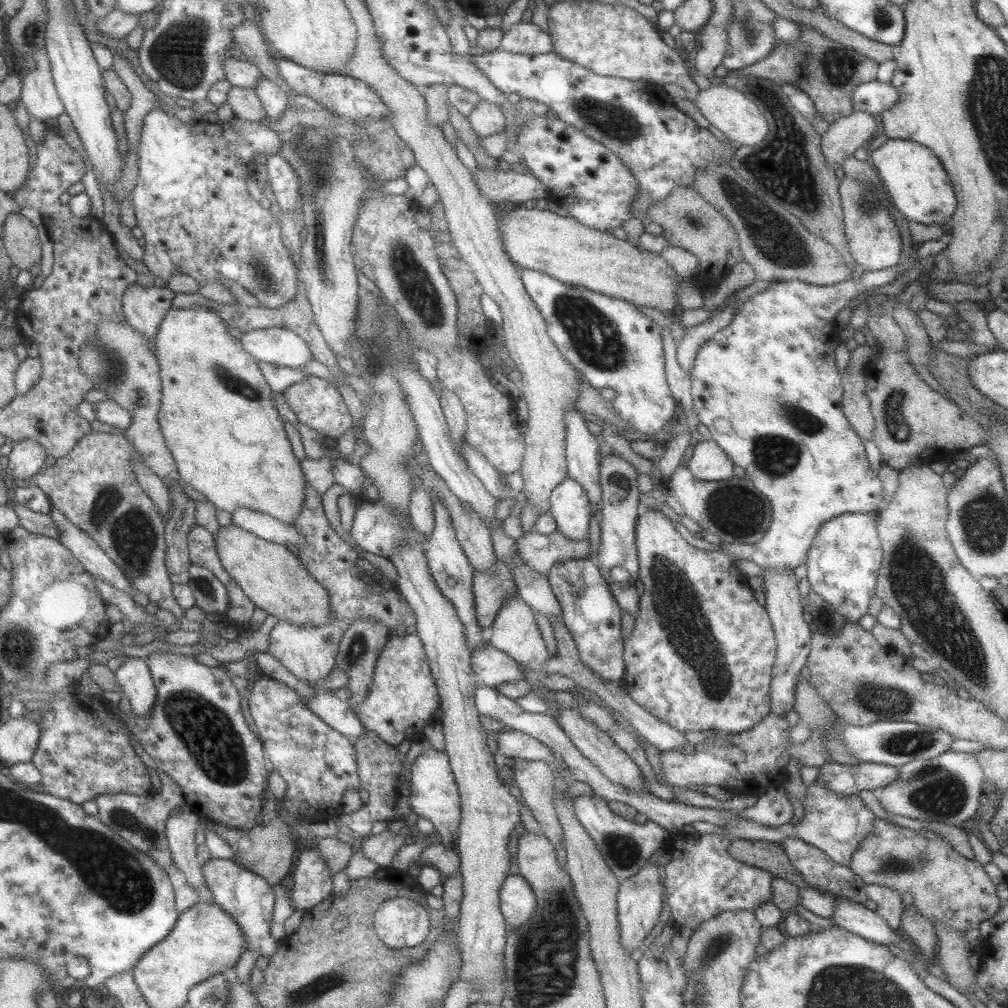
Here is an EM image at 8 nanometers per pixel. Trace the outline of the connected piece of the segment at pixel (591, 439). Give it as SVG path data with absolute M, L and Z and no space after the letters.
M573 404L571 408L567 408L565 414L567 424L567 443L565 448L567 456L567 477L574 479L574 481L577 481L582 485L582 488L584 488L588 498L590 499L593 512L598 512L597 517L600 517L602 491L599 482L599 458L602 454L603 445L596 436L590 433L590 430L586 427L586 421L584 420L584 417L582 417L581 413L580 410L575 408L575 404Z

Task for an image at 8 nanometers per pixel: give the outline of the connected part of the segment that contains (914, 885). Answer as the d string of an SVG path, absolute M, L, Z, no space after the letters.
M875 818L870 833L866 835L854 852L849 866L867 885L884 885L896 889L902 896L910 892L914 906L930 921L940 921L948 928L966 932L969 928L979 928L983 920L992 918L1000 910L1003 902L997 895L997 885L992 883L978 860L970 860L956 852L940 835L926 830L924 834Z

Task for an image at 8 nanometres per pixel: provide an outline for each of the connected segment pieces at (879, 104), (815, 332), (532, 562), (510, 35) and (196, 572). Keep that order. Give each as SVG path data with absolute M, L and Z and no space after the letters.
M877 79L859 84L852 93L854 111L866 111L878 116L898 100L897 88Z
M914 252L908 265L898 264L897 266L881 270L864 270L864 275L860 279L846 280L846 282L828 286L816 286L799 281L774 281L768 289L753 294L742 303L740 305L740 313L730 321L730 324L723 330L720 330L713 338L710 338L698 350L695 365L690 372L694 410L699 416L701 423L709 429L710 438L714 439L728 456L731 456L736 466L744 468L747 474L746 478L754 484L756 490L760 491L769 499L773 508L771 525L767 528L766 534L758 542L755 542L753 545L746 545L744 543L727 543L722 541L719 544L721 550L729 557L734 558L735 561L739 559L750 561L762 567L764 571L794 571L800 563L806 563L807 552L811 547L811 540L816 536L819 527L824 526L827 520L833 519L833 516L841 515L846 511L876 512L879 504L884 504L882 482L879 480L878 473L871 469L863 440L856 434L856 431L852 428L843 411L844 387L842 384L842 375L836 366L836 350L841 344L839 338L841 325L836 321L836 315L859 294L862 294L865 290L873 286L884 286L892 283L905 271L908 271L906 266L914 266L920 259L920 257L918 258L918 253Z
M531 530L518 540L519 557L541 575L547 576L552 565L562 560L590 557L589 535L578 541L566 538L557 530L549 535Z
M531 22L512 24L510 29L502 36L499 48L502 52L521 54L544 54L553 52L549 33L540 26Z
M191 564L187 585L195 596L195 605L205 613L218 613L225 616L229 607L228 591L208 567Z

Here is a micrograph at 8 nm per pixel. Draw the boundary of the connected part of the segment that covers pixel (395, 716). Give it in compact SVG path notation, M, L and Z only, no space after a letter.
M404 633L394 634L386 643L376 663L368 698L357 706L355 713L366 730L374 731L377 737L382 738L384 742L388 742L394 747L403 741L414 742L424 739L424 726L432 725L437 721L435 711L440 708L440 702L442 702L434 680L420 637L416 633L410 635Z

